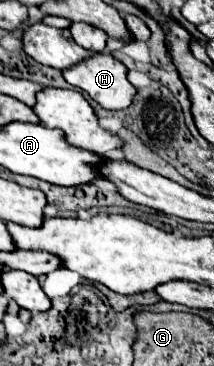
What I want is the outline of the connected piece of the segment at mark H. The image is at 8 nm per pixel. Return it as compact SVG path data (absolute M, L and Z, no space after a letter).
M108 52L86 58L80 64L64 70L64 78L66 78L66 82L70 86L80 88L82 92L86 92L92 100L96 100L106 110L124 110L124 108L128 108L132 104L132 98L136 96L136 88L128 82L126 66Z

